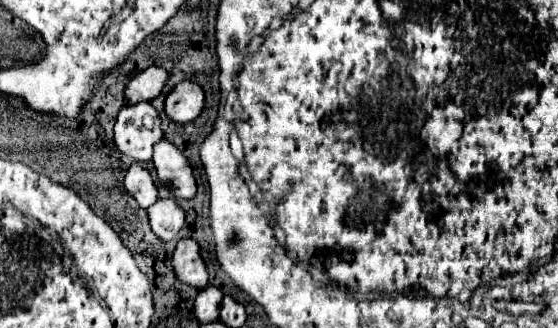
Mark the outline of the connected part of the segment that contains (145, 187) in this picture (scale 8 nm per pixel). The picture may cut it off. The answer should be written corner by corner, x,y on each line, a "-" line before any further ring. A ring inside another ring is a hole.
133,164
125,176
125,190
137,200
141,208
149,208
157,200
157,186
143,164

